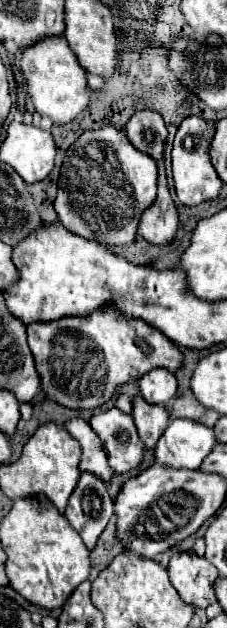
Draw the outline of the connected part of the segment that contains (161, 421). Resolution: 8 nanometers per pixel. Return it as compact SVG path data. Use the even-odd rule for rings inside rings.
M138 395L134 399L134 413L132 413L132 417L134 417L134 423L136 423L136 429L138 429L138 435L140 435L142 443L148 449L154 449L156 441L160 439L160 435L168 427L168 413L166 413L166 409L160 407L160 405L144 403L142 397Z

